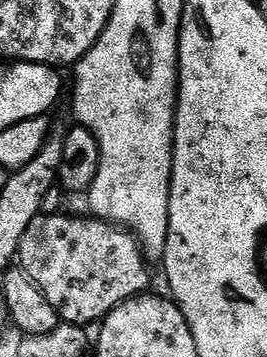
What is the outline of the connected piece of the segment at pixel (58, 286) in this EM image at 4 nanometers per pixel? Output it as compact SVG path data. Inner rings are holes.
M42 213L35 217L35 221L31 221L31 225L27 225L27 233L23 233L19 256L20 270L29 275L33 284L43 293L43 297L51 301L58 320L62 323L96 324L111 314L120 303L136 299L150 290L151 267L134 233L123 226L96 217L88 218L72 219L69 215Z

